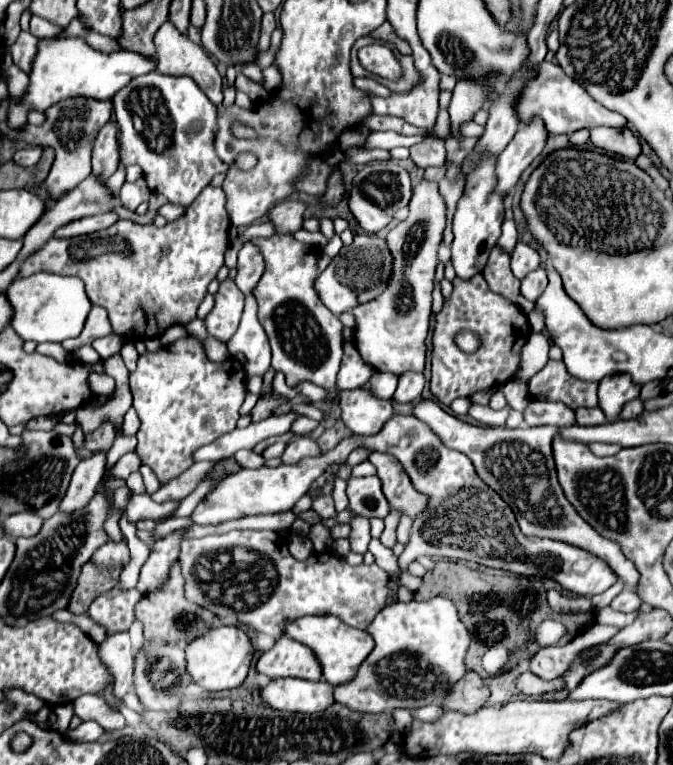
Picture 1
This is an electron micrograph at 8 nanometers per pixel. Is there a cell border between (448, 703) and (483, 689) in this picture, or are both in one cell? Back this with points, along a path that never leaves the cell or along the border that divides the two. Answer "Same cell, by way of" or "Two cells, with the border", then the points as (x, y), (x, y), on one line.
Same cell, by way of (467, 705)

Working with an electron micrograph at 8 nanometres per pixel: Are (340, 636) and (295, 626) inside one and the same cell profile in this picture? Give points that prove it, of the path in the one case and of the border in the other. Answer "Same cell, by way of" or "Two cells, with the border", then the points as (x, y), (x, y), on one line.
Same cell, by way of (337, 641), (321, 630), (299, 634)

